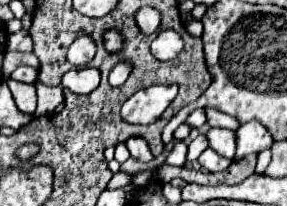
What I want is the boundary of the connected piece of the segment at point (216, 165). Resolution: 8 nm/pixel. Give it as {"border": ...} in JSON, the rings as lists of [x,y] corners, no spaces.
{"border":[[[206,148],[206,150],[198,156],[198,162],[200,162],[200,166],[202,166],[204,170],[208,170],[208,172],[226,170],[226,168],[232,164],[230,158],[224,158],[224,156],[212,152],[212,148]]]}

